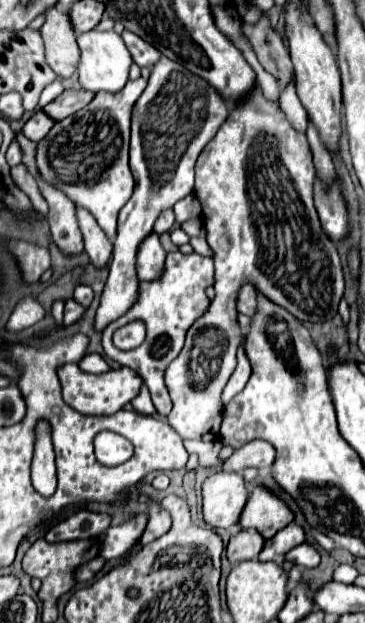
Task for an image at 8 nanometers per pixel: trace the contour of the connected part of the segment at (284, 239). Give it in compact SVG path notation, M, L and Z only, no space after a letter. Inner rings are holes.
M256 82L256 86L244 96L244 100L238 100L232 110L230 110L230 116L226 118L226 122L222 124L222 128L218 130L218 134L210 140L210 144L206 144L206 148L202 150L198 162L196 162L196 186L194 186L194 194L196 198L200 200L200 206L202 206L202 222L204 222L204 228L206 228L206 240L208 240L208 246L212 248L214 252L214 264L216 264L216 284L214 284L214 290L216 290L216 298L212 300L208 312L188 330L186 334L186 344L182 348L182 352L178 354L178 358L174 358L166 372L164 372L164 384L170 392L170 398L174 402L174 408L172 412L168 414L168 424L182 436L182 438L210 438L210 436L216 436L218 430L220 430L220 422L222 422L222 390L228 382L228 378L232 376L232 372L236 370L236 348L242 340L242 334L240 334L240 326L238 326L238 310L236 310L236 300L238 300L238 290L242 284L248 284L248 282L254 282L254 286L274 304L282 306L284 310L288 310L296 320L300 322L326 322L326 320L332 320L336 314L338 314L338 304L340 300L344 298L344 290L346 290L346 282L344 282L344 268L342 268L342 260L338 256L338 250L334 246L332 240L328 240L328 236L324 236L324 230L320 228L320 220L316 216L316 208L314 208L314 200L312 200L312 186L314 186L314 178L316 178L316 168L314 168L314 162L312 162L312 150L308 146L308 140L306 140L306 134L300 134L296 132L290 122L286 120L286 114L282 112L280 104L278 102L270 102L264 98L262 94L262 88L260 84Z

